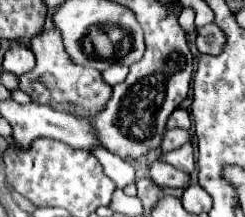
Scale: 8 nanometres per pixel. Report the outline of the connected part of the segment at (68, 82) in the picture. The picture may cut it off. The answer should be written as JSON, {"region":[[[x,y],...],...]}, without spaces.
{"region":[[[45,29],[29,41],[29,49],[37,57],[37,65],[33,71],[19,77],[19,87],[23,87],[32,102],[47,104],[55,111],[70,114],[77,118],[90,118],[102,112],[111,99],[111,85],[107,85],[101,77],[101,71],[77,65],[65,51],[63,37],[59,29]]]}

